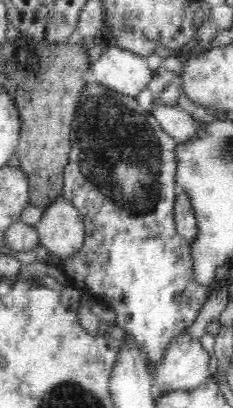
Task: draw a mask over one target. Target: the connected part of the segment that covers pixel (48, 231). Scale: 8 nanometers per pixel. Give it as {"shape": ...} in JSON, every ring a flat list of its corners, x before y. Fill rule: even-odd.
{"shape":[[59,197,45,208,44,216,35,224,40,244,54,261,65,261,82,248,85,228,82,215,71,202]]}

